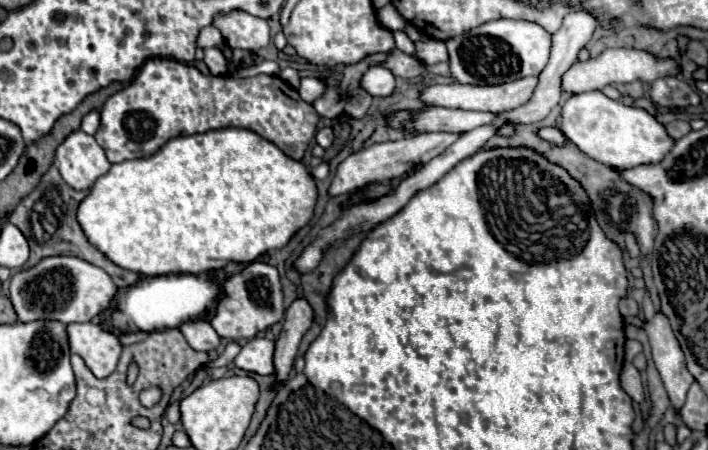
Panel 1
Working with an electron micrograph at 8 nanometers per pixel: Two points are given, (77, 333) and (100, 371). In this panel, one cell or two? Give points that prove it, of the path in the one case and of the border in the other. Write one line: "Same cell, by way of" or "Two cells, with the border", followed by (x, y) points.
Same cell, by way of (86, 355)

